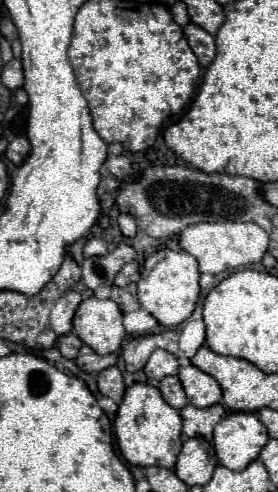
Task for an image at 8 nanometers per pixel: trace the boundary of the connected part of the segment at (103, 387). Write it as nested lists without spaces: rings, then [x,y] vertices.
[[[108,367],[98,375],[98,389],[102,395],[112,397],[116,403],[122,401],[122,395],[126,391],[126,385],[122,381],[122,373],[118,367]]]

